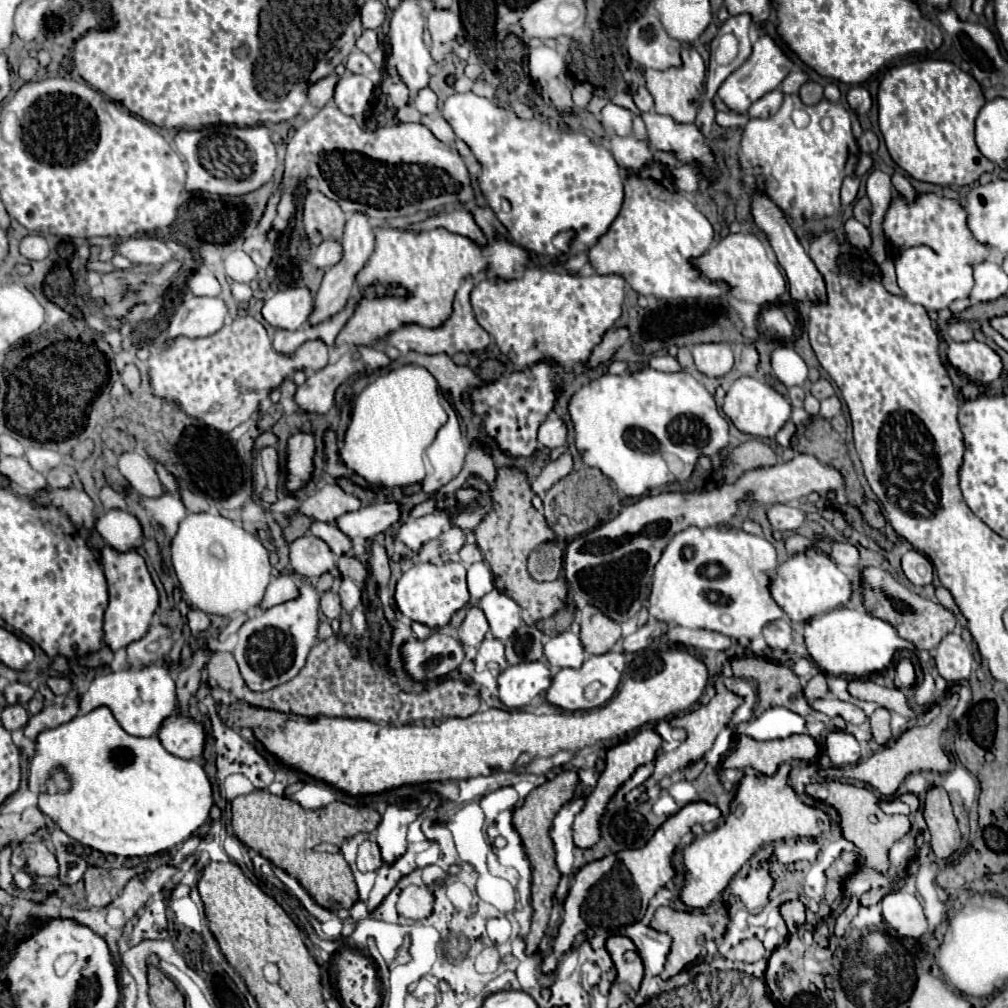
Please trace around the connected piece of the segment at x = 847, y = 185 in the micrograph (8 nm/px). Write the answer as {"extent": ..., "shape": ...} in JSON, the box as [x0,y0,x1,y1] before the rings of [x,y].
{"extent":[842,176,860,206],"shape":[[[848,176],[848,178],[844,180],[844,184],[842,184],[842,204],[844,204],[844,206],[848,206],[848,204],[852,204],[852,202],[856,200],[858,188],[860,188],[858,176]]]}

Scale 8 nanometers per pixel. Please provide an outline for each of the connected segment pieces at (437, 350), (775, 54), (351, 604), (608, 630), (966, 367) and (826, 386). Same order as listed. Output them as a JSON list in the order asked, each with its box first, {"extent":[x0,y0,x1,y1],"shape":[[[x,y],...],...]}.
[{"extent":[384,276,490,356],"shape":[[[468,276],[462,282],[462,286],[458,288],[456,298],[454,298],[450,318],[444,324],[440,324],[438,328],[424,328],[424,326],[418,326],[418,324],[404,324],[404,326],[400,326],[400,330],[390,332],[384,338],[384,342],[398,348],[402,354],[406,354],[408,350],[416,350],[416,352],[422,352],[422,354],[448,354],[448,356],[454,356],[456,352],[472,354],[472,352],[484,350],[490,344],[490,334],[476,322],[472,306],[470,306],[470,292],[472,292],[474,284],[476,282],[474,282],[472,276]]]},{"extent":[718,36,792,114],"shape":[[[760,36],[758,40],[756,40],[756,44],[752,46],[752,54],[750,54],[750,58],[736,70],[736,72],[732,72],[726,80],[724,80],[724,84],[720,86],[720,90],[718,90],[718,96],[724,100],[724,104],[730,108],[730,110],[734,110],[734,112],[738,112],[738,114],[746,114],[748,112],[748,108],[756,102],[756,100],[760,100],[762,96],[766,96],[768,92],[772,92],[772,90],[776,90],[780,84],[782,84],[782,80],[788,76],[788,72],[792,70],[792,60],[784,54],[784,50],[770,38],[770,36]]]},{"extent":[338,576,362,612],"shape":[[[342,576],[342,580],[340,580],[340,588],[338,588],[338,594],[340,594],[340,598],[342,598],[342,608],[348,610],[348,612],[352,612],[352,610],[360,604],[362,588],[360,588],[354,580]]]},{"extent":[580,604,622,654],"shape":[[[586,604],[582,608],[580,628],[582,628],[580,638],[582,638],[582,644],[586,646],[588,654],[604,654],[606,650],[612,650],[612,646],[622,636],[620,624],[616,620],[608,618],[606,614],[602,614],[592,604]]]},{"extent":[948,342,1002,384],"shape":[[[948,342],[948,360],[958,370],[958,374],[968,376],[970,382],[990,384],[996,382],[1002,372],[1002,358],[984,342]]]},{"extent":[808,378,834,400],"shape":[[[820,378],[820,380],[816,380],[814,384],[810,384],[810,390],[808,390],[814,398],[818,398],[818,400],[824,400],[824,398],[828,398],[828,396],[832,396],[834,394],[834,388],[830,386],[830,382],[828,380],[824,380],[824,378]]]}]

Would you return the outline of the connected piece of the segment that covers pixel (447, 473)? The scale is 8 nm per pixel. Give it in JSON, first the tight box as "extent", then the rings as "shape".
{"extent":[422,396,468,494],"shape":[[[442,396],[442,406],[448,412],[448,422],[446,422],[446,426],[442,426],[436,440],[426,450],[428,474],[422,482],[422,490],[428,494],[440,490],[444,484],[448,484],[452,478],[456,478],[460,474],[466,452],[468,452],[468,446],[460,432],[456,412],[444,396]]]}

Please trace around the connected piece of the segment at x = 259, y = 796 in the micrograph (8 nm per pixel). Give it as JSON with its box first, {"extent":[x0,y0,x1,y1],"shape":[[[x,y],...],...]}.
{"extent":[232,790,380,910],"shape":[[[256,790],[232,800],[234,834],[248,848],[296,878],[320,906],[328,906],[332,910],[348,910],[358,898],[350,866],[340,854],[344,838],[354,836],[356,832],[370,832],[378,822],[380,814],[374,808],[352,806],[342,800],[334,800],[318,810],[306,810],[290,798],[274,796],[266,790]]]}

